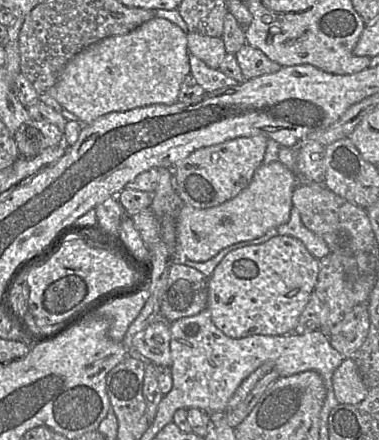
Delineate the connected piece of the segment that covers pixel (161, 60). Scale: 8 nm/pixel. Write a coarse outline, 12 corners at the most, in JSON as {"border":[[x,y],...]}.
{"border":[[154,17],[77,53],[53,97],[88,125],[176,103],[187,33]]}

